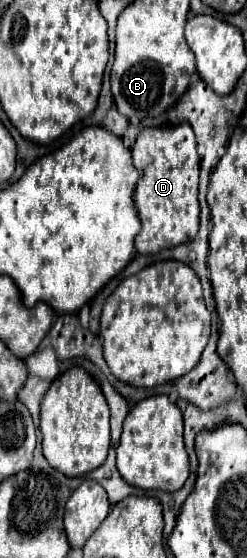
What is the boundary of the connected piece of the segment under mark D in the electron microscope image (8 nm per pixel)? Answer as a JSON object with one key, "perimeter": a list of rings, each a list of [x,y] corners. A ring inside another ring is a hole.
{"perimeter":[[[188,123],[178,127],[148,127],[138,135],[132,151],[134,167],[140,171],[134,201],[142,231],[136,237],[140,255],[154,255],[162,249],[188,243],[198,233],[198,173],[200,157],[196,153],[194,131]]]}

